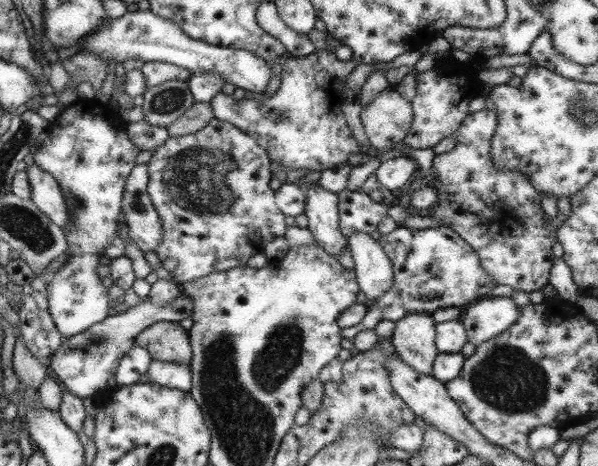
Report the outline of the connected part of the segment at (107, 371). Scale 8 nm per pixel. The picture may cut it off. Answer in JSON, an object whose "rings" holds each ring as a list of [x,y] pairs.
{"rings":[[[180,294],[172,304],[166,306],[156,306],[150,304],[148,300],[140,300],[136,306],[128,308],[124,313],[107,316],[103,321],[88,327],[81,333],[64,338],[59,343],[58,349],[50,355],[47,368],[72,395],[80,399],[91,397],[103,389],[106,381],[114,375],[120,359],[126,355],[130,347],[134,346],[134,339],[138,333],[158,321],[179,323],[190,315],[192,315],[192,300],[184,294]]]}

